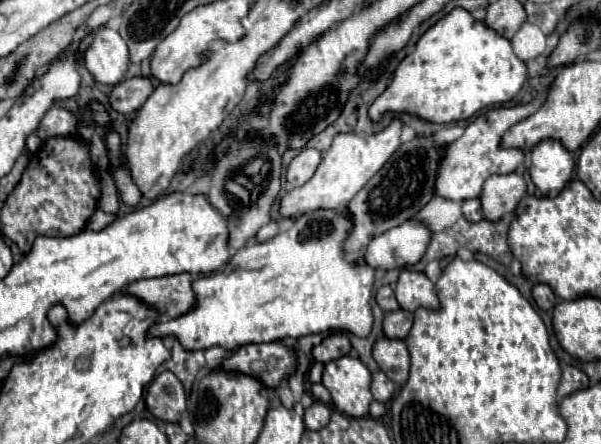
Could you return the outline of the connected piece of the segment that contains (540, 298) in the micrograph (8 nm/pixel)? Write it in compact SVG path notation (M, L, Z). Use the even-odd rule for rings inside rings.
M534 285L532 287L532 297L542 311L550 311L556 305L556 295L548 285Z

